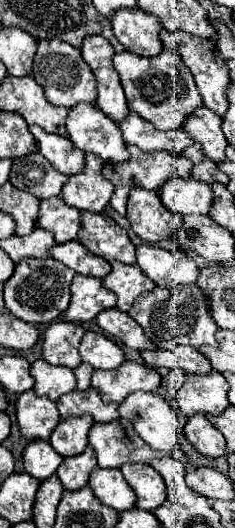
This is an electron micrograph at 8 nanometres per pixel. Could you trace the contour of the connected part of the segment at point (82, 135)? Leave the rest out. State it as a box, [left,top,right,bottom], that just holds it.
[66,103,128,163]

